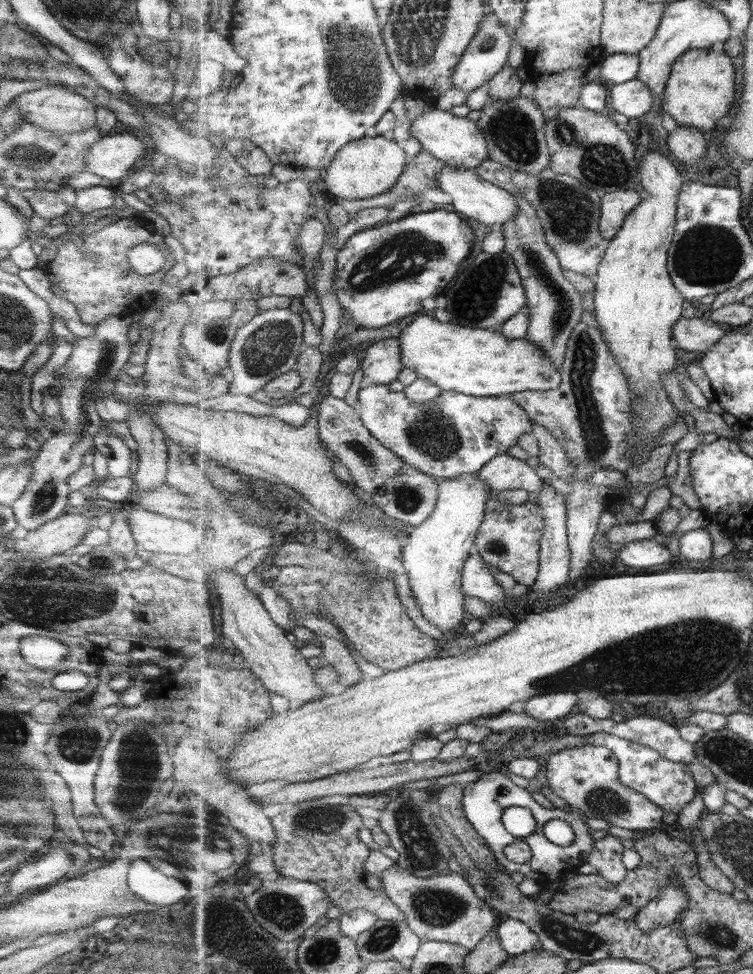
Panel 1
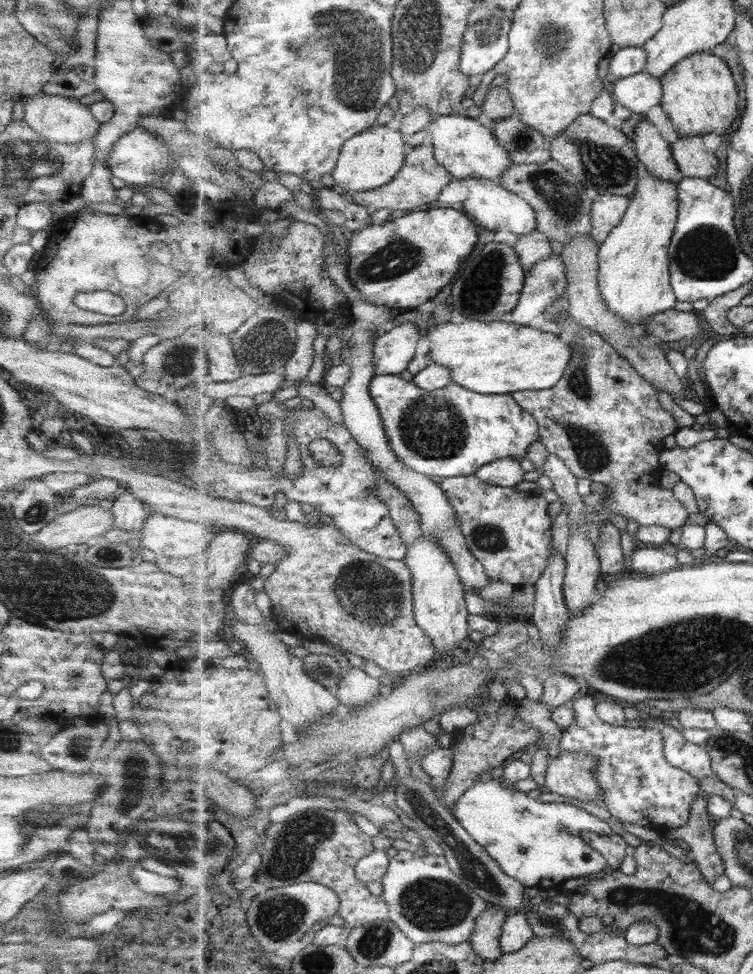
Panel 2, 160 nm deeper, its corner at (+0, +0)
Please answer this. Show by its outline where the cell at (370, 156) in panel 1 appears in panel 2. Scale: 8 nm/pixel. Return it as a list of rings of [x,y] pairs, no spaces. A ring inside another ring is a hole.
[[[376,125],[345,142],[340,162],[332,174],[336,187],[344,194],[372,191],[389,184],[404,167],[407,159],[405,134],[393,126]]]

